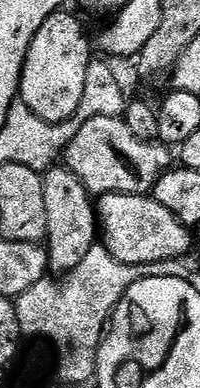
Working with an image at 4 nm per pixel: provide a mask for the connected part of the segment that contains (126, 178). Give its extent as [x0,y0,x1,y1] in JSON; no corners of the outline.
[65,117,173,195]

